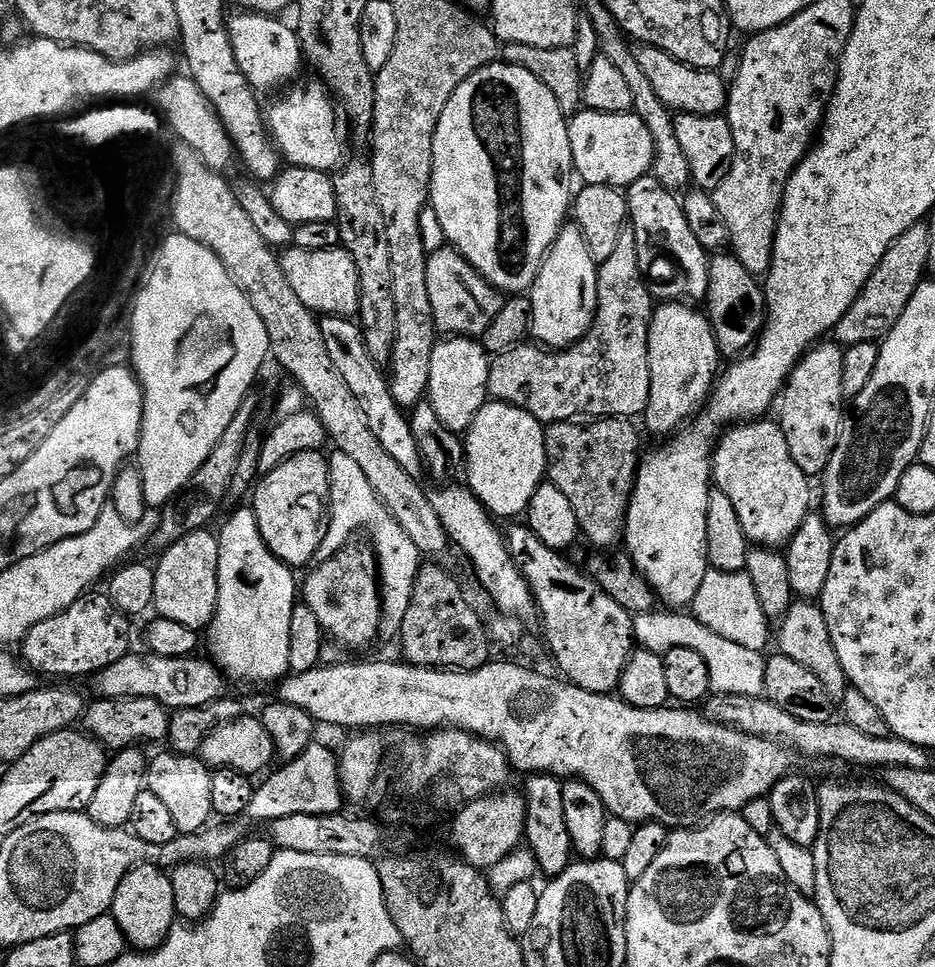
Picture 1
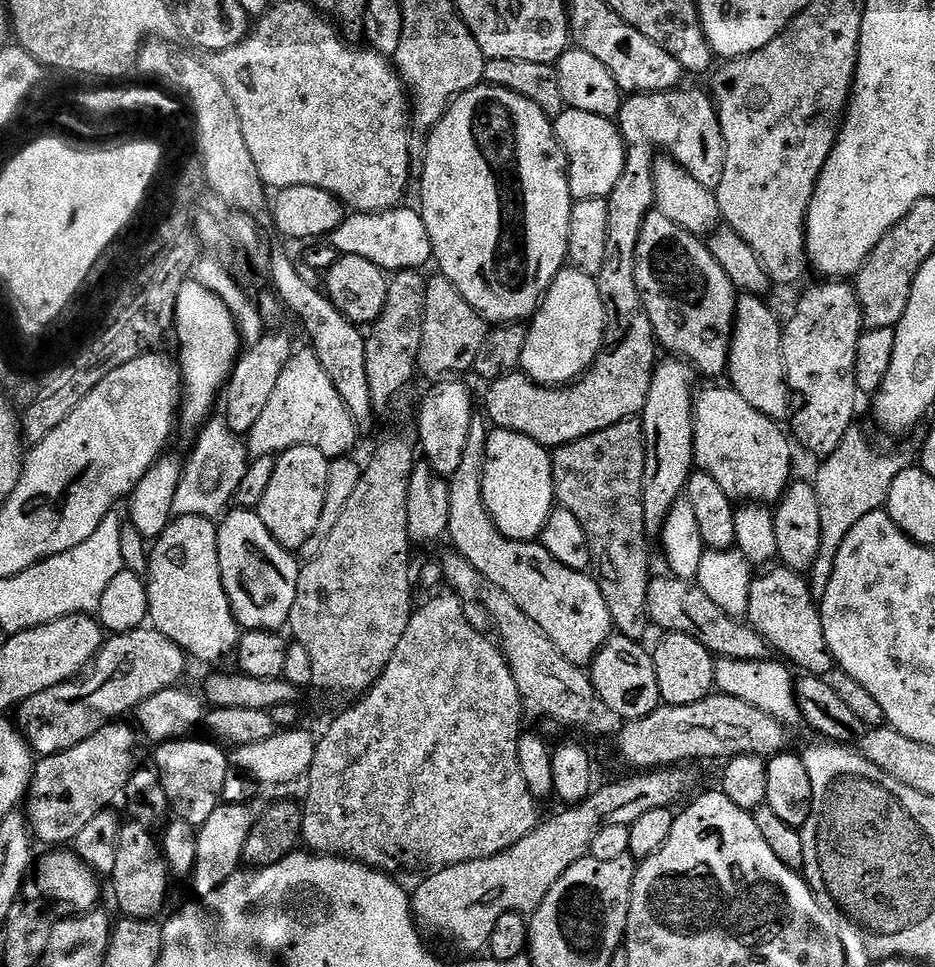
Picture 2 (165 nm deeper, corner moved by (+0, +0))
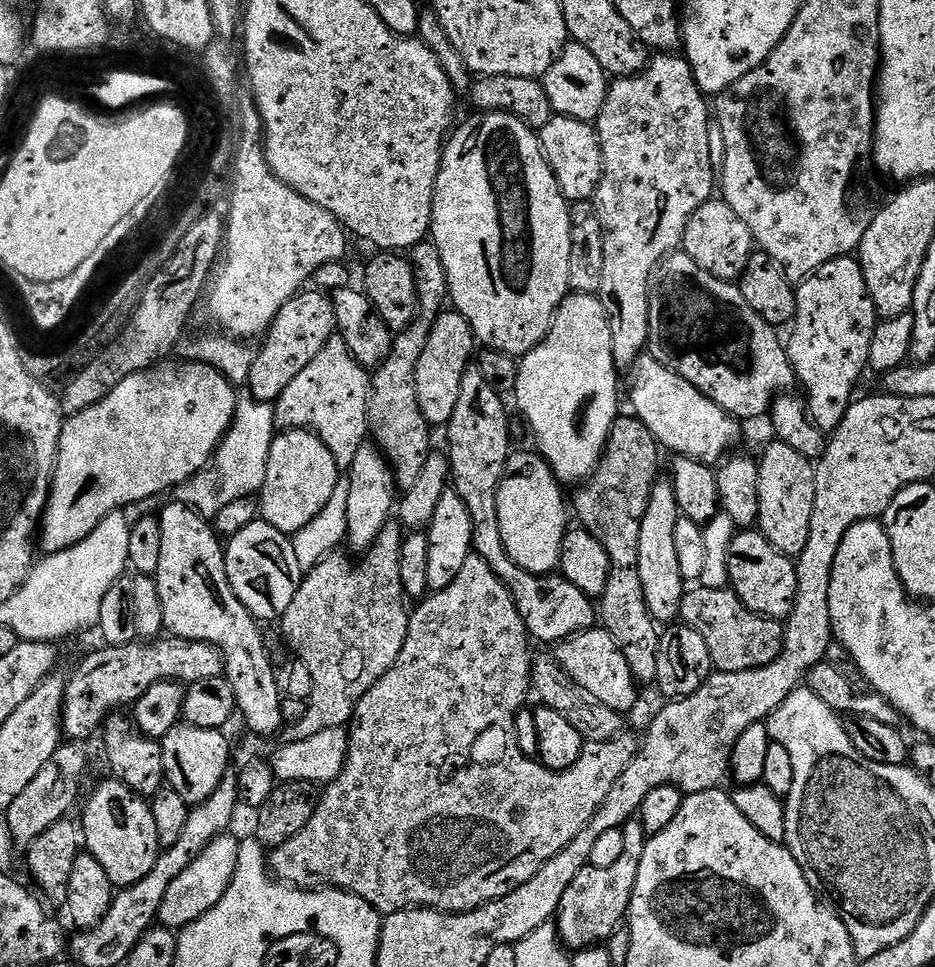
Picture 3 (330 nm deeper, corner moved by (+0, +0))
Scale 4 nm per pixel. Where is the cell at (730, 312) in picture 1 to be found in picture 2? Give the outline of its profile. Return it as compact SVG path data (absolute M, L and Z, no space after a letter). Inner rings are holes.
M747 294L737 299L736 313L732 315L732 344L728 347L726 380L735 392L750 402L750 406L754 406L754 410L766 414L771 420L784 422L794 408L794 396L788 386L788 371L782 354L784 330L782 320L764 303L761 297Z

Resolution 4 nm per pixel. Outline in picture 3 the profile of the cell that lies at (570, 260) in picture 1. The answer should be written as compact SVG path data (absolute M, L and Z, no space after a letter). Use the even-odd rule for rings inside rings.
M581 292L570 294L560 304L560 309L556 311L556 315L552 317L552 329L546 334L546 338L538 346L534 346L534 350L530 350L519 361L520 369L518 370L518 386L514 393L516 399L516 408L524 415L524 420L528 423L528 428L532 431L532 436L536 439L535 447L538 449L539 455L543 456L544 461L552 467L552 473L556 475L556 479L561 485L571 486L579 485L581 482L591 476L593 470L600 464L600 459L604 456L604 447L608 444L608 435L612 429L612 424L618 419L620 408L620 388L616 385L616 375L618 369L614 362L614 350L612 349L612 322L608 319L606 310L602 306L599 295L587 296Z

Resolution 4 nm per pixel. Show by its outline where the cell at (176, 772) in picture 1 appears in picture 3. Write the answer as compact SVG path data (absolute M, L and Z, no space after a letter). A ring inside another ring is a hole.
M181 722L174 725L170 734L164 736L162 758L167 787L178 790L189 806L206 802L206 798L218 790L222 778L230 770L228 759L232 756L232 748L224 735L218 728L203 728Z

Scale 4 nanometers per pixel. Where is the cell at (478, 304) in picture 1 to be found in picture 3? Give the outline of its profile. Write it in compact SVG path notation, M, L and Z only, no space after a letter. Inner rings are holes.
M455 310L442 311L430 330L429 340L417 366L418 402L422 414L432 426L447 426L450 422L454 406L458 406L458 394L462 394L462 374L466 374L473 363L477 348L476 335L464 315Z

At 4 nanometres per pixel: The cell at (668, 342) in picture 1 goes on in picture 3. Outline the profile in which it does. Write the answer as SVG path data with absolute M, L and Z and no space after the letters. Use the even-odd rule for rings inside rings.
M657 479L650 496L650 506L642 516L642 534L638 537L638 574L642 578L642 594L646 594L646 606L660 626L671 625L679 617L680 603L686 591L674 543L674 530L678 530L681 519L671 479Z

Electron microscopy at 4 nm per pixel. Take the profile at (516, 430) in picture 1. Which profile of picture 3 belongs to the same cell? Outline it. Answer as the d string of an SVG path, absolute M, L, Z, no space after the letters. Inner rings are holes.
M516 450L508 458L508 464L504 467L504 477L500 479L498 486L498 526L502 534L502 546L508 557L519 568L530 574L547 576L555 573L560 567L564 533L570 527L570 521L568 521L570 508L569 505L568 508L564 505L565 489L556 479L556 475L552 473L552 467L544 461L543 456L535 451L532 452Z

